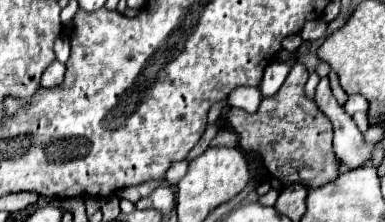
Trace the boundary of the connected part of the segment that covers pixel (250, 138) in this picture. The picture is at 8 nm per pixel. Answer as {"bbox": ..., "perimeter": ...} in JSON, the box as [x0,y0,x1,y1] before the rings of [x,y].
{"bbox":[228,63,340,187],"perimeter":[[[296,63],[280,91],[272,97],[264,97],[256,113],[246,113],[242,109],[230,109],[228,121],[238,135],[240,149],[252,149],[272,177],[280,179],[284,185],[302,183],[306,187],[322,187],[334,181],[340,173],[338,157],[332,151],[332,123],[330,119],[304,95],[304,85],[308,81],[308,69]]]}

